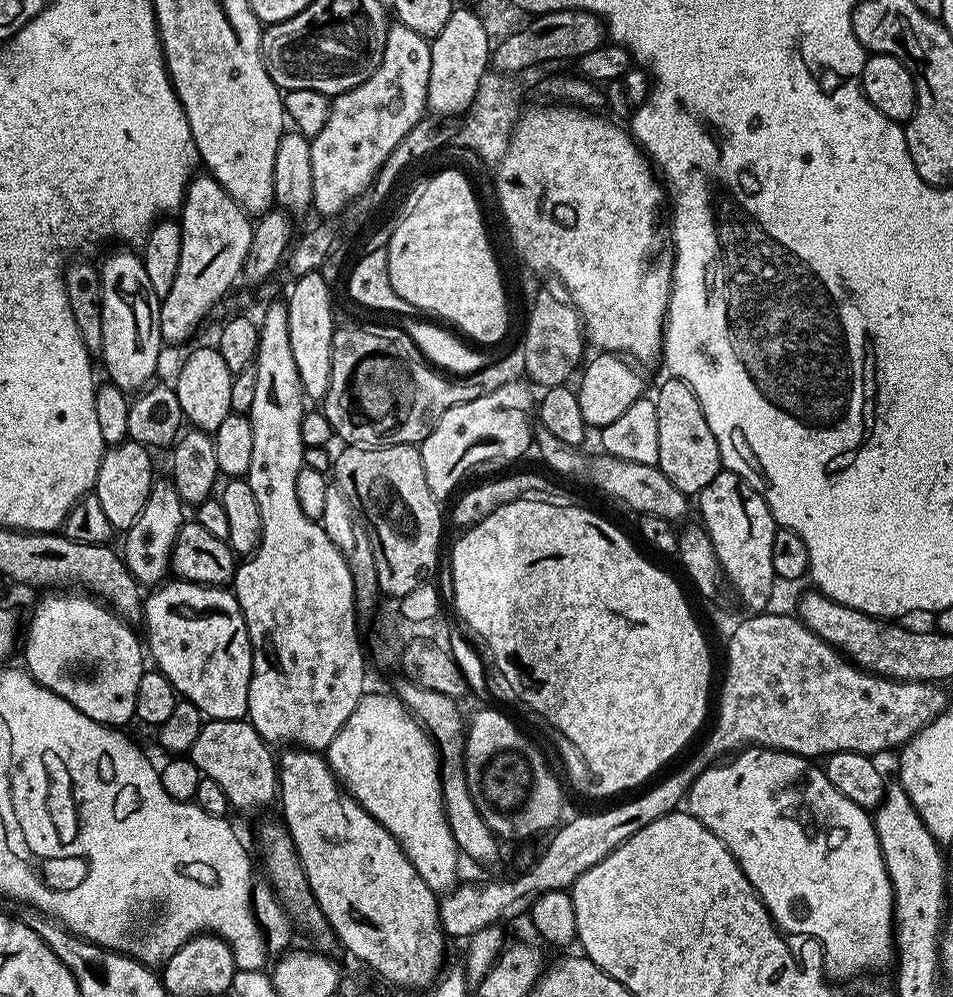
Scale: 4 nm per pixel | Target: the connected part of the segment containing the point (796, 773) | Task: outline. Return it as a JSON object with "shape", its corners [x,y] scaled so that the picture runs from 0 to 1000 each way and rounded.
{"shape":[[[785,748],[775,756],[769,757],[765,766],[756,766],[752,770],[740,769],[731,777],[720,799],[720,812],[745,837],[749,837],[766,853],[768,860],[774,865],[779,877],[791,889],[791,893],[800,901],[804,913],[810,919],[810,923],[818,932],[820,936],[831,939],[849,939],[857,943],[865,950],[865,967],[869,970],[868,978],[874,984],[890,983],[893,979],[901,980],[903,977],[915,977],[918,971],[928,971],[938,963],[938,920],[940,919],[940,905],[936,901],[936,886],[932,880],[930,867],[925,861],[925,853],[921,845],[919,827],[916,819],[906,810],[901,810],[892,800],[888,800],[870,783],[864,769],[855,770],[851,761],[834,758],[831,754],[820,754],[813,750],[800,750],[796,748]]]}

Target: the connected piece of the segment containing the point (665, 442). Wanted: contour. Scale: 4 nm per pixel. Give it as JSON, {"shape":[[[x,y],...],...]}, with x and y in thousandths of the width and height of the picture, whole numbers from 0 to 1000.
{"shape":[[[700,379],[686,394],[690,415],[690,468],[698,481],[707,483],[724,499],[729,498],[758,471],[753,443],[728,391],[720,383]]]}

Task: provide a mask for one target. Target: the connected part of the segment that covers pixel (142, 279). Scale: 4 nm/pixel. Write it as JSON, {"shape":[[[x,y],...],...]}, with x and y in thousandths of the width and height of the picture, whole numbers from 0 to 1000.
{"shape":[[[122,253],[103,270],[107,287],[107,358],[109,369],[122,389],[143,395],[161,380],[168,365],[168,303],[153,276],[150,260],[139,253]]]}

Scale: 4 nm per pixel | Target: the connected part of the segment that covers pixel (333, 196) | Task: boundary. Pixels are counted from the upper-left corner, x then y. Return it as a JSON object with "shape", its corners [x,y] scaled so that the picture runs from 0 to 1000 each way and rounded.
{"shape":[[[419,22],[408,23],[405,50],[401,54],[397,70],[392,70],[392,74],[384,78],[384,82],[363,90],[358,96],[347,97],[342,126],[338,126],[338,130],[334,130],[334,134],[326,137],[325,146],[325,168],[329,174],[327,209],[336,212],[340,219],[353,217],[357,212],[358,216],[366,206],[386,193],[398,169],[409,157],[410,151],[447,116],[452,49],[452,43],[446,37],[434,34],[434,30]]]}

